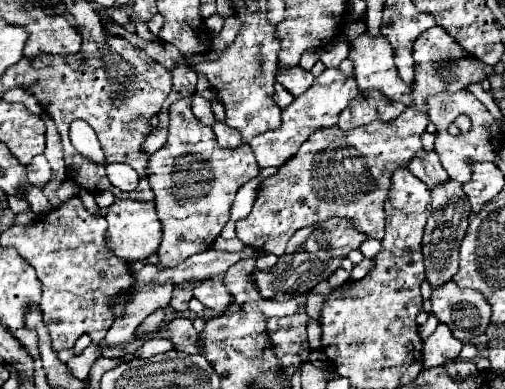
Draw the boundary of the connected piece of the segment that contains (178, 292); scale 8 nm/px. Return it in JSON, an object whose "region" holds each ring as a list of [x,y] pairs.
{"region":[[[186,284],[184,288],[174,288],[170,306],[172,306],[174,310],[178,310],[178,312],[188,310],[188,302],[190,302],[190,298],[192,298],[192,288],[194,288],[194,284]]]}

